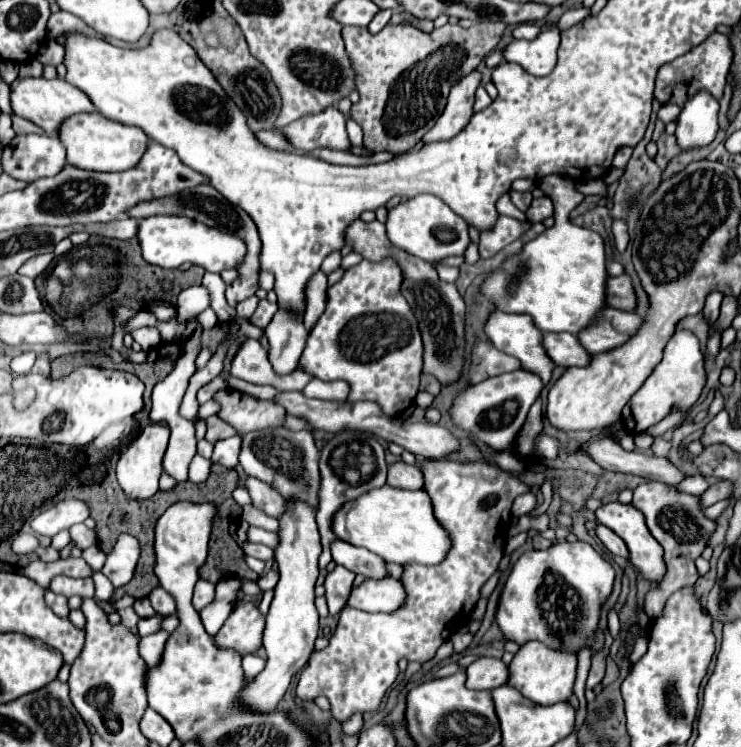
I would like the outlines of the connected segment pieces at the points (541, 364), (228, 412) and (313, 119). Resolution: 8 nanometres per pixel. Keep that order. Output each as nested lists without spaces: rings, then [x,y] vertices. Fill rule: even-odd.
[[[495,311],[485,321],[485,335],[495,347],[499,347],[499,351],[517,357],[521,361],[523,369],[533,371],[535,375],[539,375],[545,385],[549,383],[549,379],[553,375],[553,369],[555,369],[555,363],[543,347],[543,333],[537,331],[537,327],[535,327],[533,319],[529,319],[529,315],[513,315],[513,313]]]
[[[219,389],[213,397],[215,403],[219,403],[217,417],[225,423],[229,423],[239,433],[249,433],[257,429],[271,429],[271,427],[283,427],[285,423],[285,411],[279,409],[273,401],[261,401],[247,393],[241,393],[237,389]]]
[[[335,107],[321,111],[321,115],[307,115],[305,119],[293,121],[277,131],[283,133],[287,143],[299,151],[333,149],[351,153],[353,149],[345,131],[345,119]]]

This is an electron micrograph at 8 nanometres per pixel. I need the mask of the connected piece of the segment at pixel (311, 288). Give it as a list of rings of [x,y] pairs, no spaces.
[[[319,269],[305,287],[305,313],[303,323],[311,331],[327,305],[327,275]]]

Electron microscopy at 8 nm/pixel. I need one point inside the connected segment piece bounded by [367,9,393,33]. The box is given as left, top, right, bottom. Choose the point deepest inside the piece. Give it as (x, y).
(382, 18)

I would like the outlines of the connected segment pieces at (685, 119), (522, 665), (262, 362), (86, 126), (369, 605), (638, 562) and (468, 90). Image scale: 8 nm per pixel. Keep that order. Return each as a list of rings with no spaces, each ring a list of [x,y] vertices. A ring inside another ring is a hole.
[[[705,91],[693,95],[677,119],[677,145],[681,149],[697,149],[709,145],[719,131],[717,113],[719,103],[711,95],[705,95]]]
[[[529,641],[521,645],[521,649],[515,653],[511,665],[511,687],[517,687],[527,699],[539,703],[539,705],[551,705],[557,701],[567,701],[573,693],[575,677],[577,677],[577,657],[567,651],[549,649],[541,641]]]
[[[245,339],[241,343],[235,357],[231,359],[231,373],[243,381],[255,385],[271,385],[279,391],[305,387],[313,379],[307,373],[289,373],[289,375],[275,373],[267,359],[267,351],[255,339]]]
[[[101,113],[71,115],[61,125],[59,139],[61,143],[65,143],[69,165],[87,169],[87,171],[99,171],[99,173],[117,173],[117,171],[133,169],[149,147],[149,137],[145,135],[143,129],[133,127],[133,125],[121,125],[117,121],[109,121]]]
[[[367,579],[361,587],[353,589],[347,605],[371,613],[393,613],[405,605],[407,593],[399,579]]]
[[[609,501],[605,505],[601,505],[595,511],[595,517],[601,525],[611,527],[611,531],[615,531],[629,547],[631,553],[631,561],[633,565],[643,573],[643,577],[651,579],[651,581],[659,581],[661,575],[665,573],[665,563],[663,563],[663,547],[655,541],[655,537],[649,533],[647,525],[645,525],[645,515],[641,515],[641,511],[637,511],[633,505],[625,505],[619,501]]]
[[[473,71],[473,73],[465,75],[465,79],[461,79],[461,83],[457,83],[451,89],[447,107],[445,107],[443,115],[437,119],[435,127],[423,135],[423,145],[435,143],[435,141],[449,141],[461,129],[465,129],[469,119],[475,115],[473,95],[475,95],[475,89],[479,87],[479,81],[481,81],[481,73]]]

